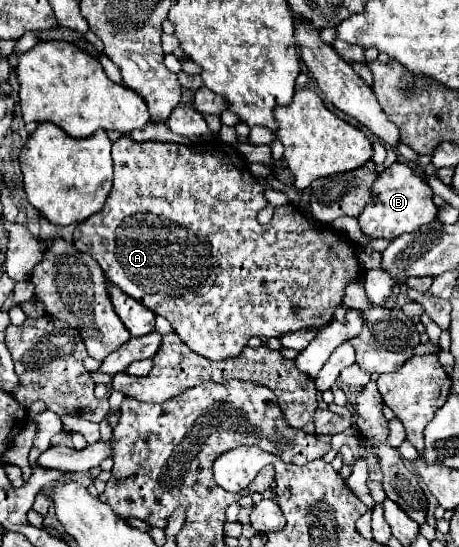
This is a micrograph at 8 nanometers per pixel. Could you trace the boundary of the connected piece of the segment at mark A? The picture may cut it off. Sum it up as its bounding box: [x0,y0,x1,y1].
[74,136,362,360]

